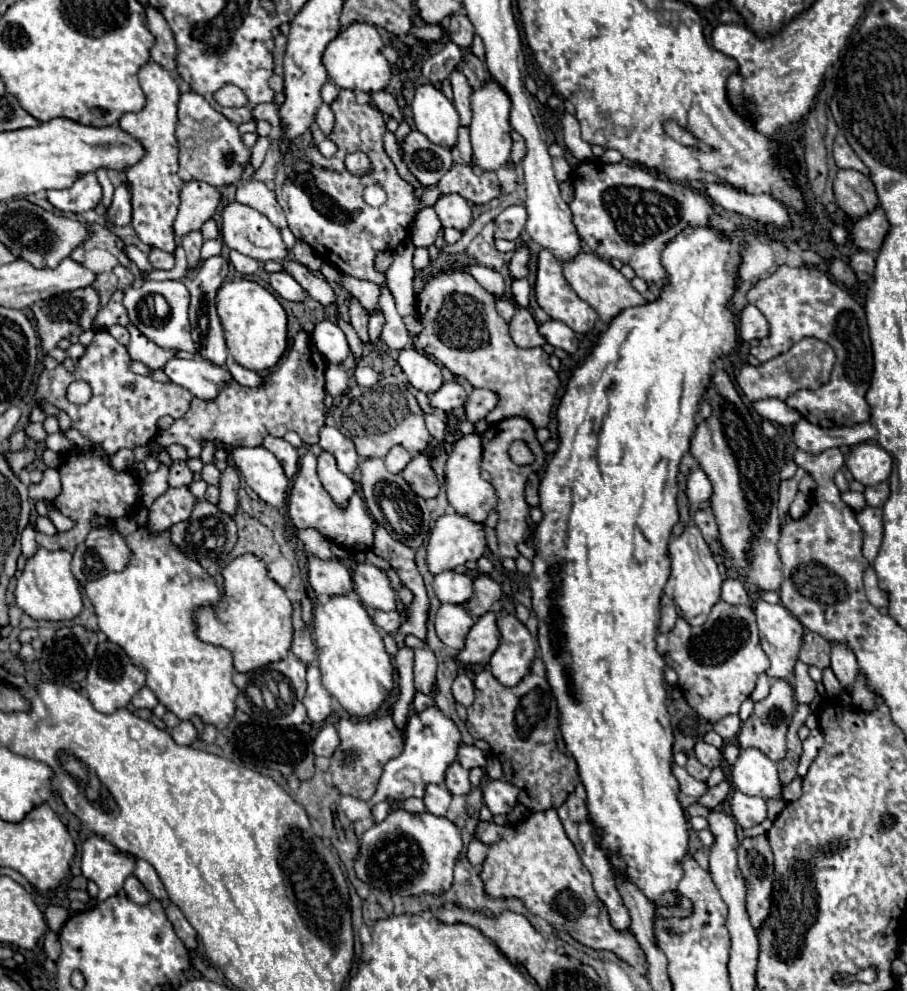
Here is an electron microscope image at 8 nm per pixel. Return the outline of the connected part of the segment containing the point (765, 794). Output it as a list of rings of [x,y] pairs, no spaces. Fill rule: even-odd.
[[[756,748],[740,752],[732,768],[732,784],[748,796],[760,796],[764,800],[782,798],[782,782],[778,778],[776,764]]]

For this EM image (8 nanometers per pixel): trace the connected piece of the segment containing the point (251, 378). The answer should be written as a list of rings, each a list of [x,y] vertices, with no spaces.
[[[240,364],[228,366],[228,372],[230,372],[230,376],[232,376],[238,384],[242,384],[242,386],[258,386],[258,384],[262,382],[262,378],[260,378],[256,372],[246,370],[246,368],[242,368]]]

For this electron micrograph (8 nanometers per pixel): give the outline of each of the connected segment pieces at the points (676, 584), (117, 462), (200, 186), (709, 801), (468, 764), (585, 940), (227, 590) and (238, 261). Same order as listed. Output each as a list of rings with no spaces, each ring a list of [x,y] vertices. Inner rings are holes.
[[[686,526],[678,538],[672,538],[668,544],[668,554],[672,560],[672,572],[664,586],[664,594],[674,600],[680,618],[684,618],[688,624],[700,626],[706,622],[710,608],[720,600],[720,586],[724,580],[718,572],[718,564],[714,562],[710,548],[696,526]]]
[[[122,449],[110,457],[110,465],[117,471],[124,471],[134,463],[134,453],[130,449]]]
[[[186,182],[180,192],[180,208],[174,220],[174,234],[178,238],[200,230],[206,220],[210,220],[220,204],[218,188],[206,182]]]
[[[722,782],[722,784],[714,786],[714,788],[708,788],[708,792],[706,792],[704,796],[700,796],[698,804],[712,810],[712,808],[716,808],[716,806],[726,798],[728,790],[730,790],[730,784],[728,784],[728,782]]]
[[[460,744],[460,746],[458,746],[458,762],[460,762],[466,770],[470,770],[470,768],[474,768],[474,766],[484,768],[484,766],[486,766],[486,756],[484,756],[484,752],[478,750],[476,746]]]
[[[554,808],[546,812],[534,812],[520,824],[498,826],[494,822],[480,820],[474,838],[488,846],[488,854],[480,870],[484,894],[488,898],[518,898],[534,916],[544,918],[556,930],[568,932],[576,942],[596,952],[612,952],[628,966],[642,966],[644,970],[648,968],[646,956],[634,936],[628,930],[616,930],[612,926],[606,906],[594,892],[592,876],[582,864],[574,844],[566,836]]]
[[[252,554],[238,556],[224,566],[222,578],[224,594],[220,606],[200,606],[194,610],[198,640],[230,650],[236,672],[250,672],[282,660],[292,644],[292,602],[268,576],[264,562]]]
[[[230,250],[230,262],[232,262],[232,266],[240,272],[240,274],[254,274],[256,270],[258,270],[258,260],[254,260],[254,258],[250,258],[250,256],[244,256],[244,254],[240,254],[240,252],[236,252],[236,250]]]

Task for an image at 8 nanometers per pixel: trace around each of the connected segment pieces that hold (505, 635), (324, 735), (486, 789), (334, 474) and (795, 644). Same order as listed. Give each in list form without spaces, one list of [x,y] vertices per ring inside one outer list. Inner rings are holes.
[[[500,614],[496,626],[500,644],[490,658],[490,672],[500,684],[514,686],[526,672],[530,672],[536,642],[514,614]]]
[[[324,724],[318,732],[318,736],[312,742],[312,750],[316,756],[326,756],[330,758],[334,748],[338,746],[338,732],[334,728],[334,724]]]
[[[486,780],[482,784],[484,804],[492,814],[508,814],[516,806],[518,788],[506,780]]]
[[[328,452],[318,454],[318,476],[324,490],[334,500],[334,504],[338,508],[346,508],[356,488],[354,488],[354,482],[344,472],[338,470],[334,456],[330,456]]]
[[[760,600],[756,604],[754,612],[756,612],[756,620],[758,620],[758,630],[760,630],[760,644],[762,644],[762,650],[766,652],[766,656],[770,660],[770,668],[766,670],[766,674],[770,678],[792,680],[794,664],[798,660],[798,652],[800,652],[802,636],[804,636],[802,624],[782,604],[774,604],[772,606],[772,604]]]

